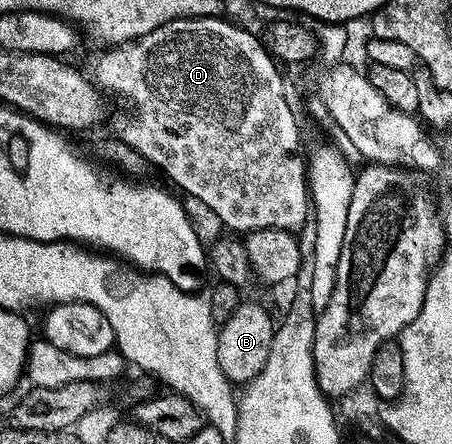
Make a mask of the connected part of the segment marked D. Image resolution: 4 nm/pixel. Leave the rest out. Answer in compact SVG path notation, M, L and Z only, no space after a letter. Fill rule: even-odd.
M224 16L215 18L179 18L170 20L154 32L136 38L133 42L123 43L107 51L90 69L90 77L105 95L117 94L126 105L132 109L132 115L120 126L119 141L124 142L134 152L138 152L141 159L147 163L157 162L168 173L169 178L192 198L197 198L218 221L232 230L290 230L300 232L304 221L310 218L310 187L308 185L308 164L306 154L300 151L300 126L296 123L296 114L288 103L288 86L280 75L281 67L268 52L267 45L260 42L248 30L227 22Z

